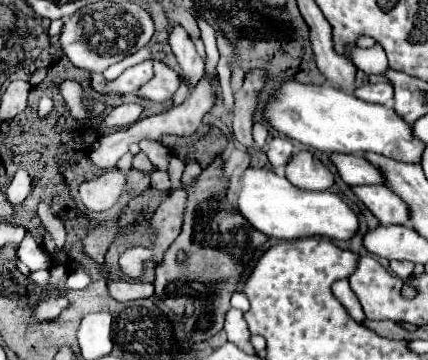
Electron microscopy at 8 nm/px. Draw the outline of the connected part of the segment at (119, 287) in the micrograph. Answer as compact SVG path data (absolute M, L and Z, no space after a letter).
M109 280L109 290L113 290L113 298L127 302L127 300L139 300L149 298L153 294L153 284L131 280L131 282L113 282Z

